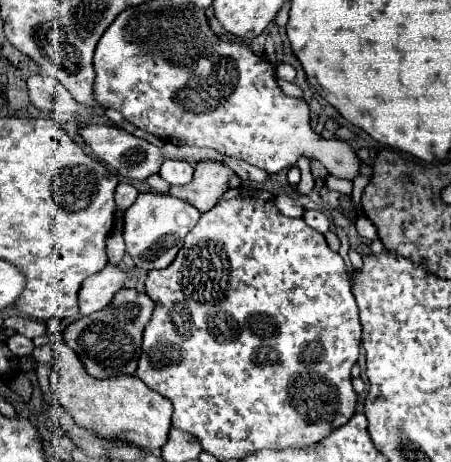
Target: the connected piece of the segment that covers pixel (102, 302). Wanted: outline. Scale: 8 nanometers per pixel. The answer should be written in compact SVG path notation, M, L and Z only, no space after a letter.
M105 266L101 272L89 276L79 290L79 314L89 316L107 306L115 292L123 286L127 274L119 266Z

